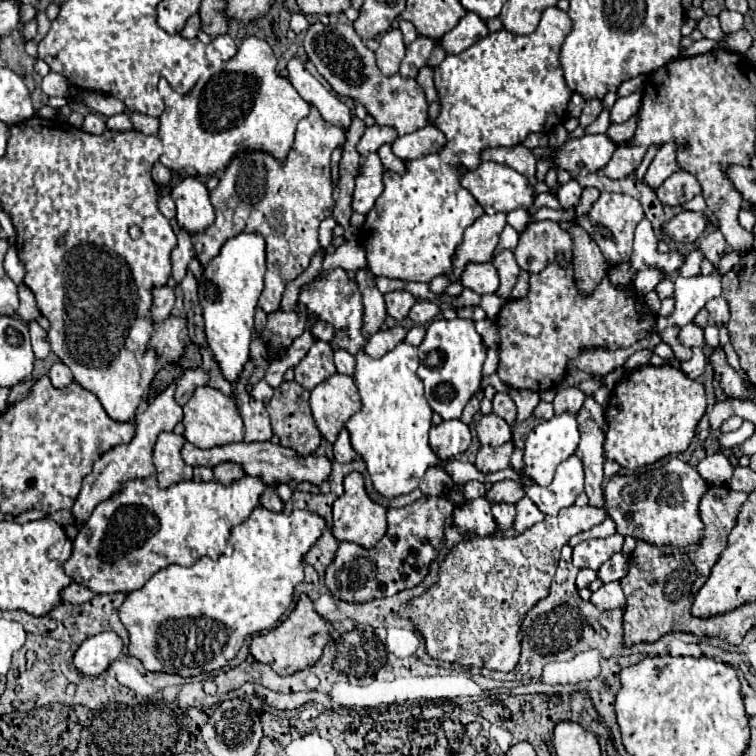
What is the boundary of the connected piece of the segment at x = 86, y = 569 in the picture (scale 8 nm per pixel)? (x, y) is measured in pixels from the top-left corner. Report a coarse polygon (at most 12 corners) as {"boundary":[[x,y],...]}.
{"boundary":[[128,480],[64,570],[96,594],[230,554],[266,484]]}

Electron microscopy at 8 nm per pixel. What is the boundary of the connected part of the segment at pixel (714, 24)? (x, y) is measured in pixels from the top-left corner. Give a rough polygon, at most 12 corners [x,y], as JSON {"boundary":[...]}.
{"boundary":[[705,15],[698,22],[704,38],[720,42],[724,32],[718,16]]}

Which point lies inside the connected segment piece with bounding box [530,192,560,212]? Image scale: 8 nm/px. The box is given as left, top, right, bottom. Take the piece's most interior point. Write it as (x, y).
(548, 199)

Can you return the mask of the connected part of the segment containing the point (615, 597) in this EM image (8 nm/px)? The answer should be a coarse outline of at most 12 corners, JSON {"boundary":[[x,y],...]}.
{"boundary":[[604,584],[590,598],[598,608],[624,608],[620,584]]}

